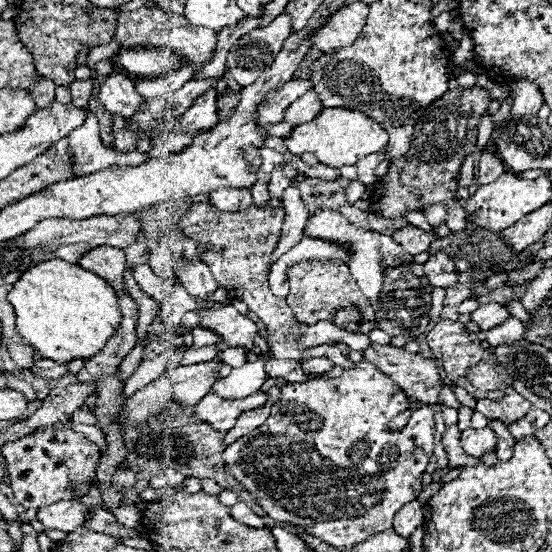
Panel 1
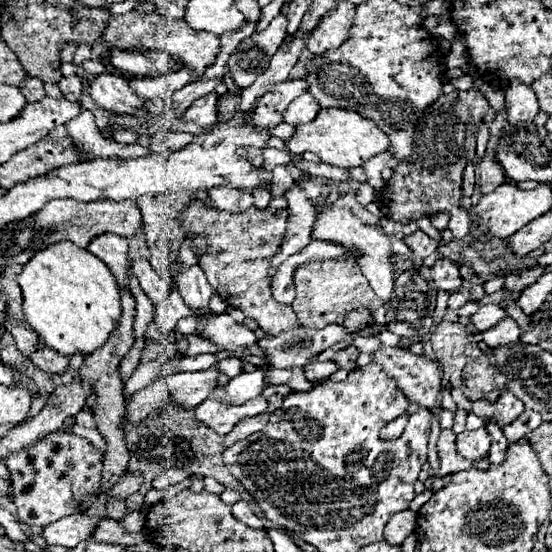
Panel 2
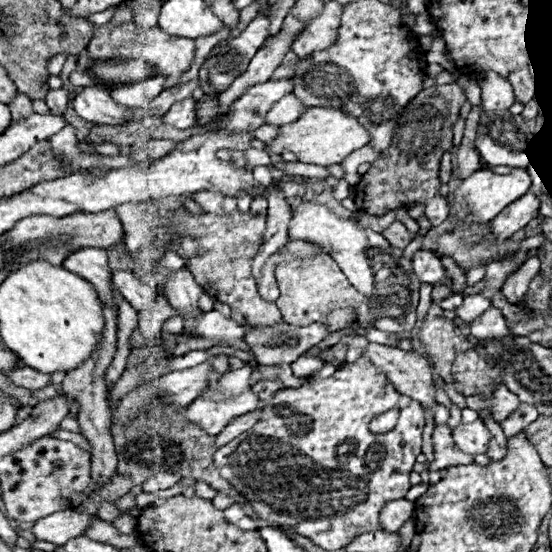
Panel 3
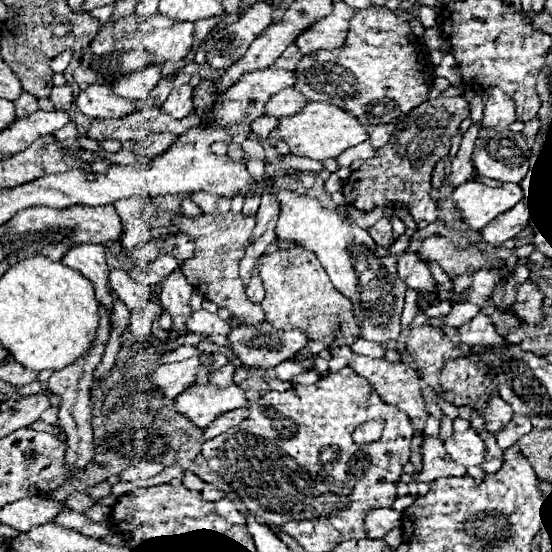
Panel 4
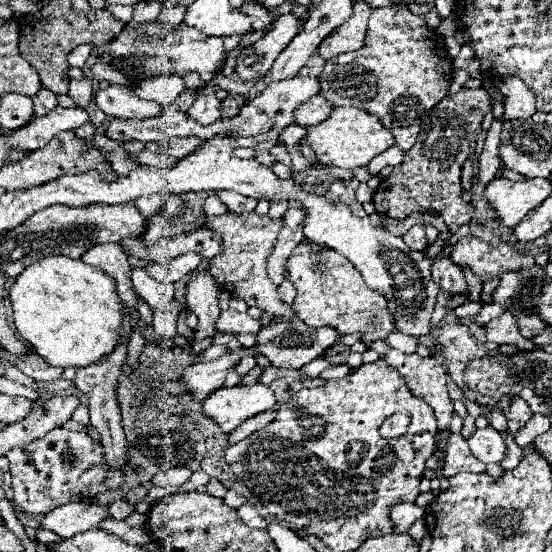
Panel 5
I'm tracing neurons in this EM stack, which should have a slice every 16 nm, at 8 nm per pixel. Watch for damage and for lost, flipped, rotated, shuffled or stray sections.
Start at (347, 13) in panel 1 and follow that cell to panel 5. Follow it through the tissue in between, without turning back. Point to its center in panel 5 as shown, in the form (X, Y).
(350, 37)

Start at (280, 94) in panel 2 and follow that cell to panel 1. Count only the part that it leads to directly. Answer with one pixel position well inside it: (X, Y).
(272, 112)

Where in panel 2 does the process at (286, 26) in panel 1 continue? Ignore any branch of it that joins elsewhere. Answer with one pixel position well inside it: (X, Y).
(252, 57)

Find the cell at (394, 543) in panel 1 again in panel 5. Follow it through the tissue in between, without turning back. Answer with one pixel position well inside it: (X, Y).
(402, 548)

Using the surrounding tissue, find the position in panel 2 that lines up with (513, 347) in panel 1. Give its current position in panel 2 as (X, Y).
(508, 347)

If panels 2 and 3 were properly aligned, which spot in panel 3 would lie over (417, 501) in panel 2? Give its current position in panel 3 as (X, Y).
(413, 492)

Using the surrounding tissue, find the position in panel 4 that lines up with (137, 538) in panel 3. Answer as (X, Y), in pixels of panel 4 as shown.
(110, 526)

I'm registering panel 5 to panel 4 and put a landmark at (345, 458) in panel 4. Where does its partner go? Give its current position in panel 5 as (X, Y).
(372, 453)

